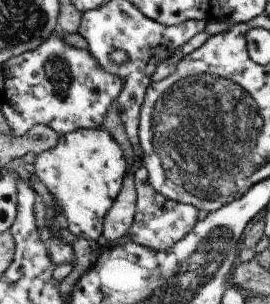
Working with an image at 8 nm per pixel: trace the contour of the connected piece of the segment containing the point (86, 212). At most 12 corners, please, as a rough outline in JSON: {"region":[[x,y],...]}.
{"region":[[104,128],[60,135],[34,173],[88,241],[120,194],[126,158]]}

